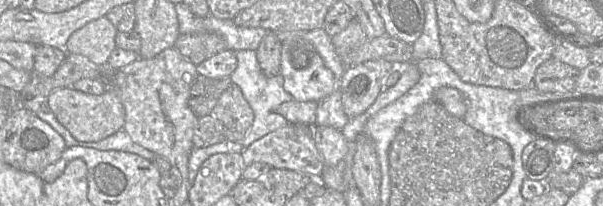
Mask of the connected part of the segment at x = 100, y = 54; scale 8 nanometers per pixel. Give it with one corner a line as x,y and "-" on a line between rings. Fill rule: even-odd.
104,16
89,22
69,38
65,51
87,57
97,66
106,64
116,46
118,30

